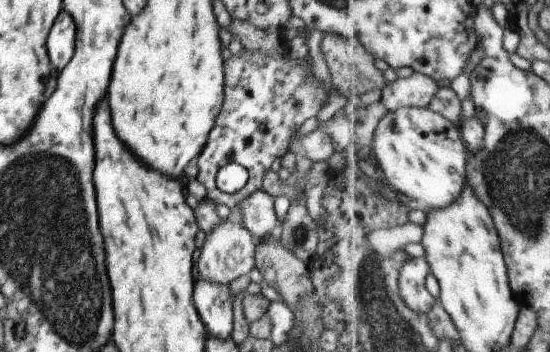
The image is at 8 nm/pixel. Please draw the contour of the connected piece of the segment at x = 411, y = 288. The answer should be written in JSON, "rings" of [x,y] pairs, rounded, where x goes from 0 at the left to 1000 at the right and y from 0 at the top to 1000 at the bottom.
{"rings":[[[776,730],[745,736],[733,759],[727,790],[727,827],[733,852],[758,886],[780,895],[800,855],[776,813],[785,770]]]}

